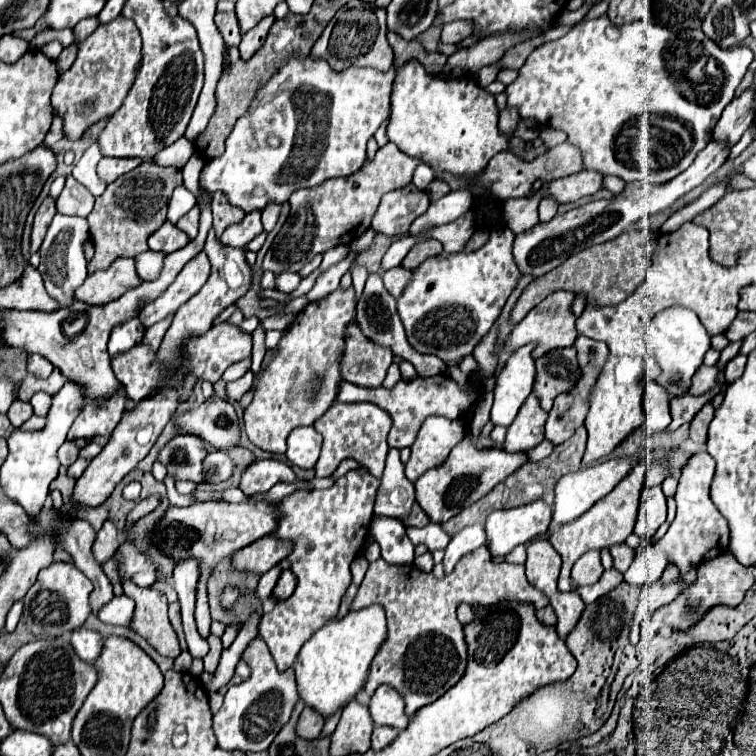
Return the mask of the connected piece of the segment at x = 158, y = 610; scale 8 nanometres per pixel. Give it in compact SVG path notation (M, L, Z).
M122 579L122 589L136 603L130 629L144 637L160 655L176 659L180 655L180 645L168 621L166 595L152 587L138 587L130 583L130 579Z

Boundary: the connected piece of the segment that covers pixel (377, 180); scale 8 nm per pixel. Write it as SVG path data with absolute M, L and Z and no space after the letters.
M386 143L376 151L376 157L354 175L330 179L322 187L294 191L294 195L288 199L290 215L264 257L264 269L272 273L296 273L316 255L336 245L352 243L362 233L362 229L366 231L370 227L370 219L374 217L382 195L410 183L418 165L420 163L414 163L408 155L402 155L394 143Z

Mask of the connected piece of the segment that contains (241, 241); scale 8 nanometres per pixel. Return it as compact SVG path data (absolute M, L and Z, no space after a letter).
M256 211L256 213L246 215L242 223L230 225L230 227L222 233L220 241L222 241L224 245L242 249L246 243L250 243L250 241L252 241L256 235L260 235L260 233L262 233L262 223L260 223L260 213Z

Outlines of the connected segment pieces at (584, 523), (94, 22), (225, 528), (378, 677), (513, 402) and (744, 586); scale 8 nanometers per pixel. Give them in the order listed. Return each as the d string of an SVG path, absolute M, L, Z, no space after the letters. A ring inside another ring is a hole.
M642 459L642 463L638 463L638 467L634 467L634 471L630 471L630 475L622 483L618 483L618 487L610 495L606 495L602 501L598 501L594 507L590 507L582 517L574 519L574 523L570 521L570 523L560 525L558 529L550 531L550 543L562 557L558 591L572 590L570 567L576 563L578 557L582 557L590 549L604 549L604 547L624 543L626 537L632 533L632 529L634 529L632 525L638 519L638 499L644 489L644 475L646 475L648 467L650 467L650 463L646 459Z
M86 17L82 19L76 27L74 27L74 35L78 39L86 39L90 33L94 33L94 29L98 27L98 17Z
M244 501L238 505L194 503L190 507L168 507L166 517L158 525L154 541L174 561L194 555L198 563L202 563L202 579L198 583L198 599L196 599L196 625L198 625L198 633L204 639L208 639L210 635L210 613L208 613L208 601L206 601L206 581L208 581L210 569L224 555L236 553L238 549L274 533L278 529L278 521L280 521L280 511L276 503L268 503L268 501Z
M486 547L464 555L444 579L436 579L416 565L392 567L384 559L374 561L350 605L350 611L358 611L378 603L384 607L388 621L388 639L376 655L374 667L370 667L370 679L364 687L366 695L372 697L374 691L386 683L404 697L406 715L414 717L418 709L434 703L466 673L468 647L464 629L460 629L460 621L456 619L456 607L468 603L470 607L488 609L504 601L528 603L534 609L542 609L550 603L542 591L526 581L524 565L492 563Z
M528 343L520 347L502 369L494 389L494 405L492 405L494 425L508 427L514 421L526 397L532 393L536 381L536 369L532 359L534 347L536 343Z
M720 555L716 559L710 559L706 563L698 565L698 579L692 583L686 591L682 591L670 605L660 607L654 615L648 617L648 621L642 621L642 639L654 637L662 627L686 631L694 627L712 607L716 605L726 605L726 607L736 607L746 591L754 585L754 567L742 567L732 555Z

